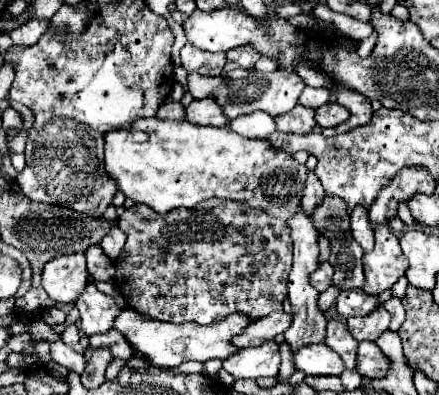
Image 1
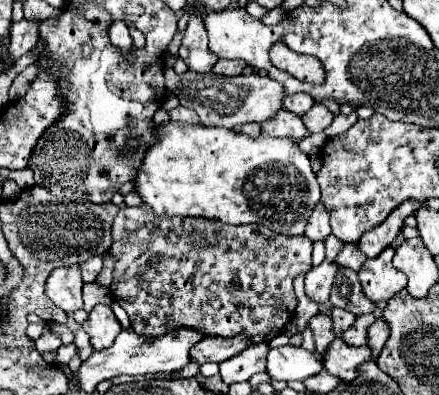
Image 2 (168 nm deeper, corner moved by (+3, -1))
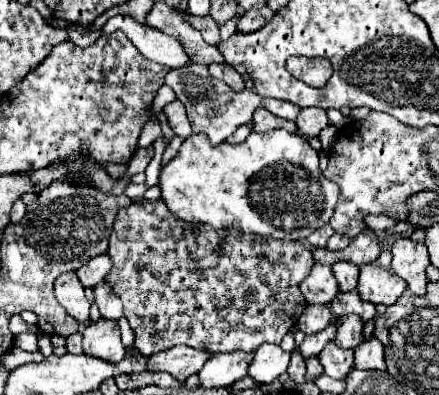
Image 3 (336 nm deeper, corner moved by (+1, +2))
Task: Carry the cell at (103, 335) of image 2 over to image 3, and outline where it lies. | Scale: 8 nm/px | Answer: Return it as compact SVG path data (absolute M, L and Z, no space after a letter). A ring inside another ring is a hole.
M100 319L96 323L86 325L86 329L82 333L82 351L84 351L84 355L98 357L102 361L110 361L110 363L118 365L118 361L122 361L122 357L124 357L118 323Z

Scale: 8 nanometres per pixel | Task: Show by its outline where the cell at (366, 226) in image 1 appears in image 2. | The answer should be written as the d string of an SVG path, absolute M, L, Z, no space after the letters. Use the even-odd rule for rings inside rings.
M344 244L342 252L336 256L336 264L348 266L352 270L360 270L360 266L366 262L366 256L356 248L356 244Z

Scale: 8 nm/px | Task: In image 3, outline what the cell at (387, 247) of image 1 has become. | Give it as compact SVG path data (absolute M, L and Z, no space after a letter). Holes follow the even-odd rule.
M382 251L378 259L360 267L358 295L362 301L374 305L394 305L406 289L406 281L396 277L390 269L390 251Z

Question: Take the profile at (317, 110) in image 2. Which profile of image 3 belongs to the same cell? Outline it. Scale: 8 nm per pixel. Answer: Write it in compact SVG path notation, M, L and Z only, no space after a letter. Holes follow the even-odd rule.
M306 107L306 109L300 111L300 115L296 119L296 125L298 125L298 131L302 135L316 137L328 125L326 111L320 109L320 107Z

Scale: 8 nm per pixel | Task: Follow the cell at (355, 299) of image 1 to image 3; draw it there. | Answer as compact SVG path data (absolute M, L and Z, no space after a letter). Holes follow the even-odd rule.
M330 323L330 325L328 325L324 331L320 331L320 333L306 335L306 339L298 345L298 351L300 351L302 359L306 361L308 357L316 357L316 355L326 347L326 343L334 339L334 335L336 335L336 325L334 325L334 323Z

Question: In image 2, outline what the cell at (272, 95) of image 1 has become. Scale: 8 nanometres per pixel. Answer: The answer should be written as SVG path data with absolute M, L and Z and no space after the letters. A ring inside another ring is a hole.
M166 68L164 74L166 88L178 96L182 106L192 108L200 116L200 122L204 126L236 128L248 122L262 124L264 120L270 120L272 116L276 116L276 112L282 110L282 100L286 96L282 84L278 84L270 76L260 76L258 72L240 76L216 76L214 72L198 74L188 70L184 76L178 76L172 68Z

